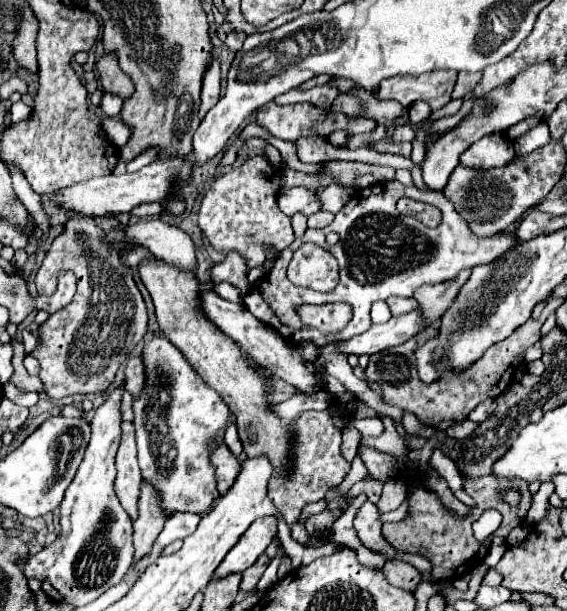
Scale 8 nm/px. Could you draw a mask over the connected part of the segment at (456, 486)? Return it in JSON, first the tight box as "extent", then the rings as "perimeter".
{"extent":[429,448,476,507],"perimeter":[[[437,448],[433,452],[429,465],[446,480],[450,489],[460,501],[469,507],[473,507],[476,504],[475,501],[465,493],[460,473],[455,463],[445,455],[443,449]]]}

